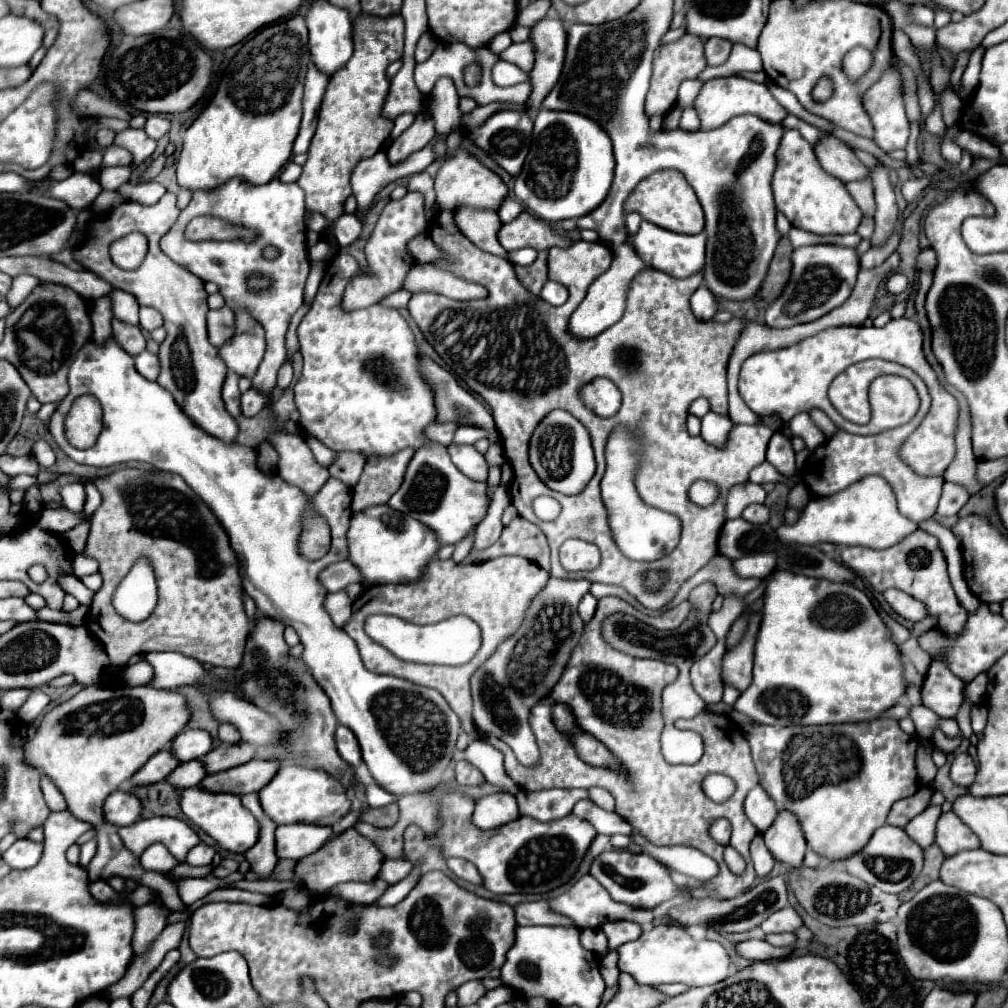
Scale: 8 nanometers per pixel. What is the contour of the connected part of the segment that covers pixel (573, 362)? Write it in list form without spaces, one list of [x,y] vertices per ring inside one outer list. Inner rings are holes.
[[[453,131],[451,135],[447,135],[447,155],[434,177],[436,201],[441,205],[437,215],[441,217],[431,227],[431,237],[443,251],[453,257],[453,263],[439,261],[437,265],[447,265],[447,269],[451,269],[455,275],[485,285],[489,295],[487,299],[479,301],[455,301],[437,293],[415,293],[407,309],[411,311],[411,317],[423,331],[425,339],[445,359],[445,363],[473,391],[477,391],[489,407],[493,407],[493,419],[501,435],[505,457],[513,467],[513,481],[509,483],[511,505],[517,509],[519,517],[539,525],[547,535],[550,575],[562,579],[587,579],[589,583],[617,585],[631,593],[643,607],[661,609],[677,595],[679,587],[689,577],[693,577],[703,565],[707,565],[715,557],[717,537],[725,523],[725,495],[729,493],[729,487],[745,483],[749,479],[749,471],[765,461],[767,443],[775,433],[763,423],[733,425],[725,449],[711,447],[701,437],[691,437],[687,433],[687,409],[697,397],[705,397],[711,403],[711,411],[727,415],[727,363],[747,321],[737,317],[727,323],[695,319],[689,307],[689,297],[703,283],[701,271],[697,275],[677,279],[663,271],[645,267],[631,281],[627,293],[627,309],[621,321],[617,321],[597,337],[573,337],[567,329],[569,317],[583,301],[595,277],[609,269],[611,249],[603,243],[587,241],[577,241],[567,249],[551,247],[548,252],[548,278],[565,286],[569,291],[569,299],[561,307],[549,307],[547,301],[539,301],[539,297],[533,297],[533,293],[525,291],[525,287],[519,283],[513,265],[507,259],[481,251],[455,225],[453,211],[457,205],[497,211],[501,201],[507,197],[507,185],[501,181],[501,177],[487,169],[481,161],[477,161],[469,151],[465,151],[461,147],[463,139],[463,131]],[[467,311],[473,313],[475,331],[473,337],[463,343],[463,331],[459,331],[459,327]],[[537,329],[541,329],[541,337],[535,335]],[[599,377],[607,377],[623,393],[621,409],[613,417],[595,415],[579,395],[583,385]],[[553,409],[569,411],[587,427],[591,435],[591,445],[597,455],[597,471],[591,483],[581,493],[571,497],[547,489],[529,465],[527,457],[529,439],[537,423],[541,423],[541,419]],[[619,423],[631,423],[631,427],[641,429],[641,435],[645,437],[641,471],[635,479],[639,497],[647,505],[679,515],[683,519],[683,535],[679,545],[669,555],[651,563],[631,561],[619,551],[607,523],[607,507],[601,499],[599,481],[605,473],[605,441],[609,431]],[[697,479],[707,479],[719,485],[721,495],[713,503],[713,507],[703,509],[687,499],[687,489]],[[541,495],[549,495],[561,503],[561,513],[557,519],[541,521],[531,511],[533,499]],[[565,539],[583,539],[587,543],[595,543],[601,549],[601,555],[597,553],[595,545],[563,543]],[[565,569],[584,572],[567,573]],[[647,569],[663,569],[669,573],[669,581],[663,591],[645,591],[641,571]]]

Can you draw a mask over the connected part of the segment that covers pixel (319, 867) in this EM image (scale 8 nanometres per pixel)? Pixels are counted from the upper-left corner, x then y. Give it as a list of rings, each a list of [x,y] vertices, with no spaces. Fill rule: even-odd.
[[[347,829],[345,833],[337,835],[333,841],[329,841],[327,845],[323,845],[317,853],[305,857],[299,861],[299,865],[295,867],[295,873],[299,879],[303,879],[305,887],[312,895],[323,894],[331,887],[345,881],[373,881],[379,875],[381,863],[383,863],[385,855],[379,851],[379,847],[359,835],[355,829]]]

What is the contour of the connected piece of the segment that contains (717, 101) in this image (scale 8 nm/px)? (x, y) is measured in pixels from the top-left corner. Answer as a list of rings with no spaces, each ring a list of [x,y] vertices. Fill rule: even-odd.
[[[727,77],[727,79],[707,81],[701,87],[701,93],[697,95],[693,107],[697,109],[699,119],[701,119],[701,129],[705,129],[705,131],[717,129],[723,123],[727,123],[731,117],[737,117],[743,113],[753,113],[769,123],[781,123],[785,119],[785,109],[777,101],[773,101],[773,95],[769,93],[767,87],[747,81],[743,77]]]

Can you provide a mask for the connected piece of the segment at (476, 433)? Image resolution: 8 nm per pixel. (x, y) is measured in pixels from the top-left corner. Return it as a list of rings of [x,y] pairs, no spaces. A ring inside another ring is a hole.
[[[459,425],[455,439],[457,443],[477,443],[479,439],[487,439],[487,431],[483,427],[473,427],[473,425]]]

